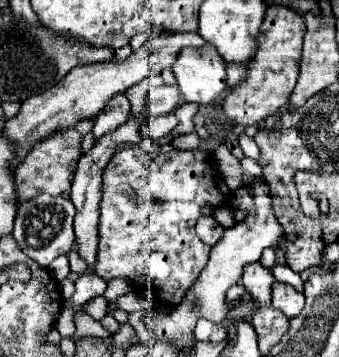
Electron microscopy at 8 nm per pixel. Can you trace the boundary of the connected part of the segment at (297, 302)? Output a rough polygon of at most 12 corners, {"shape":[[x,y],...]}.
{"shape":[[275,282],[271,304],[285,316],[297,316],[305,298],[293,286]]}

